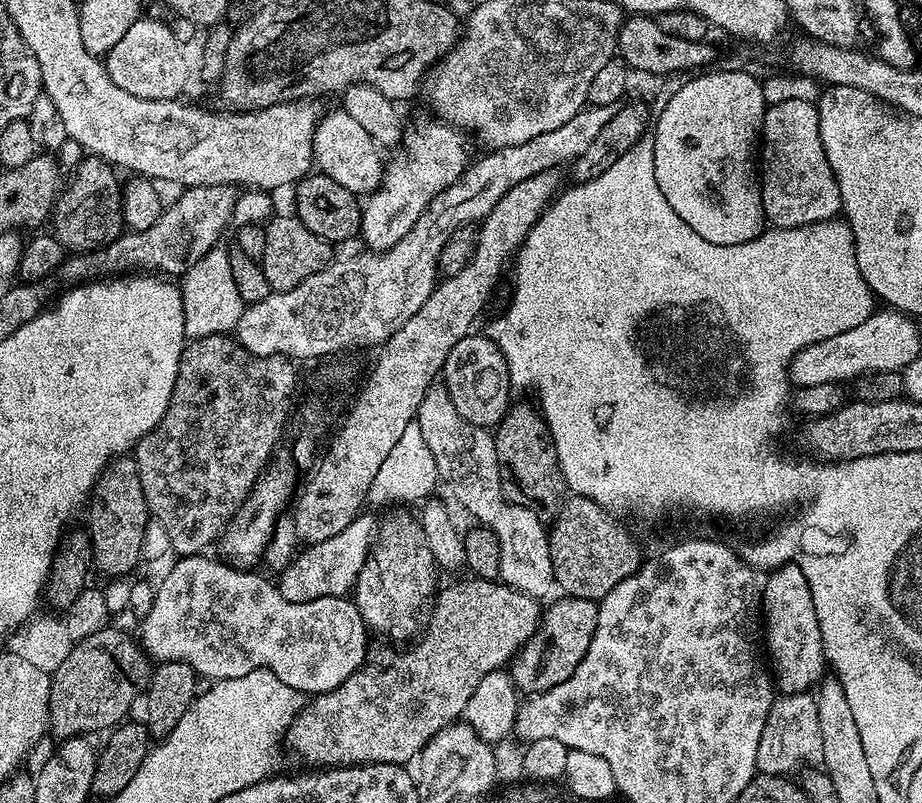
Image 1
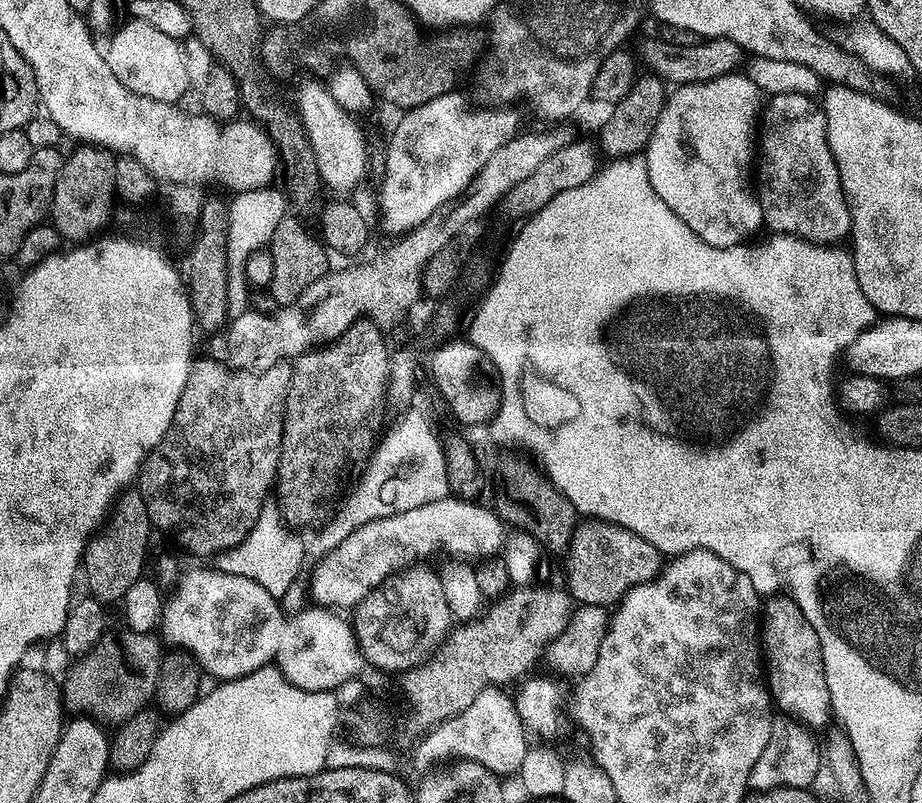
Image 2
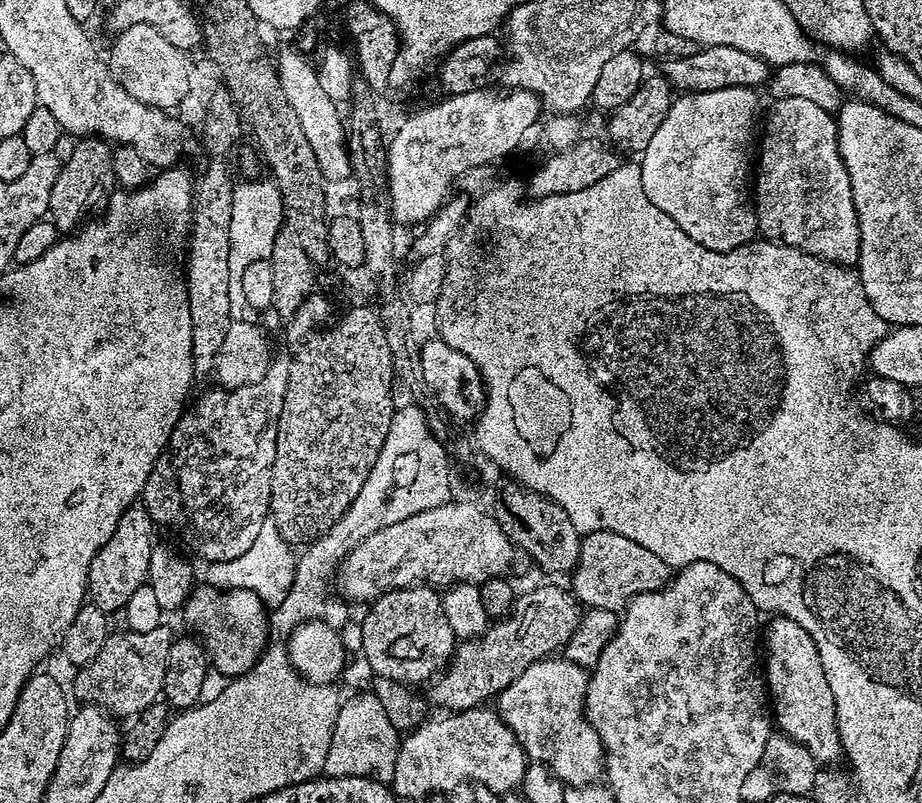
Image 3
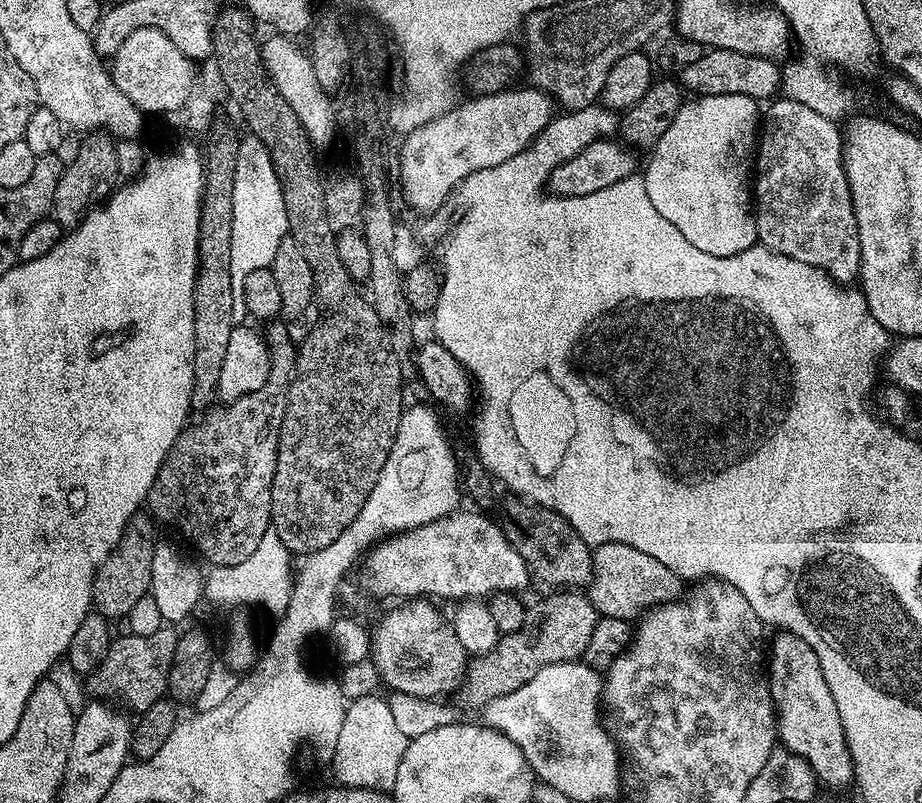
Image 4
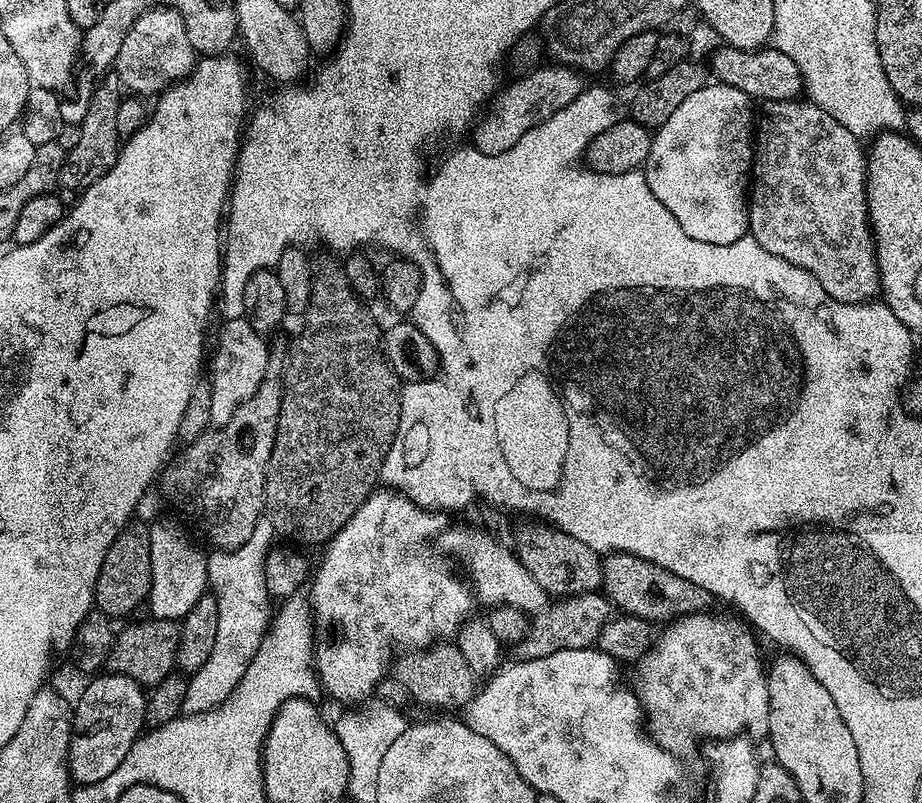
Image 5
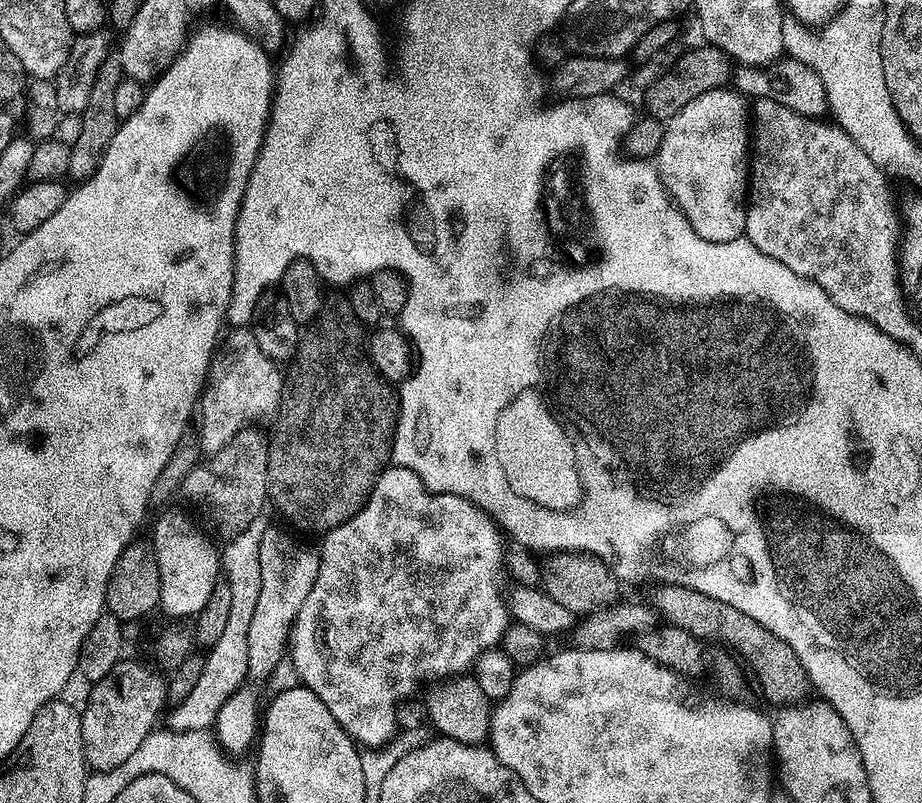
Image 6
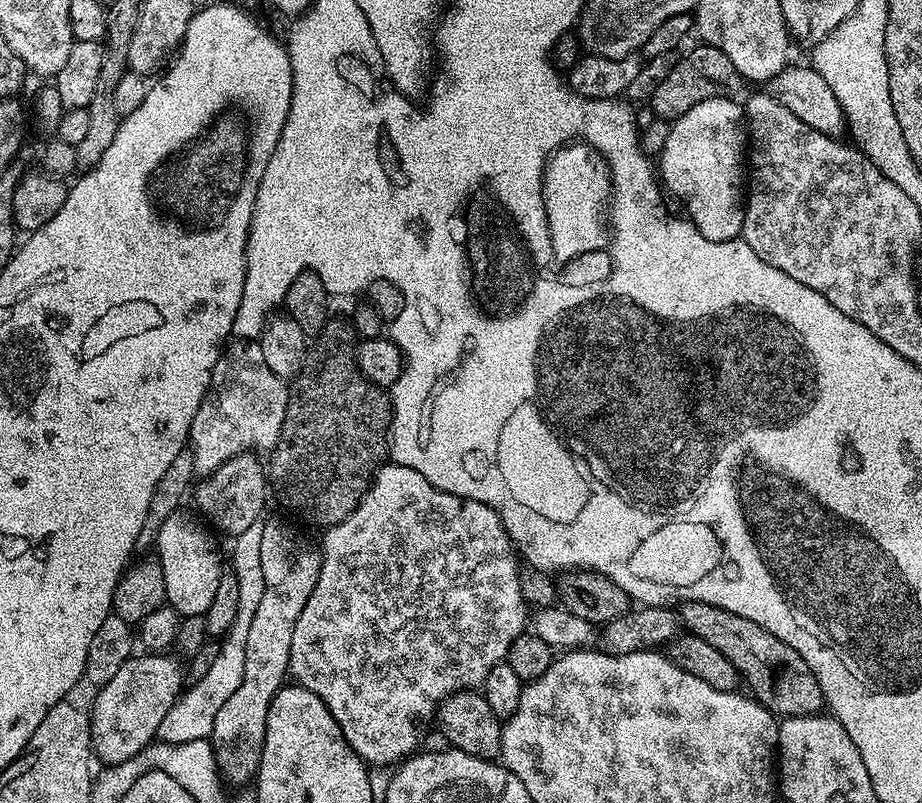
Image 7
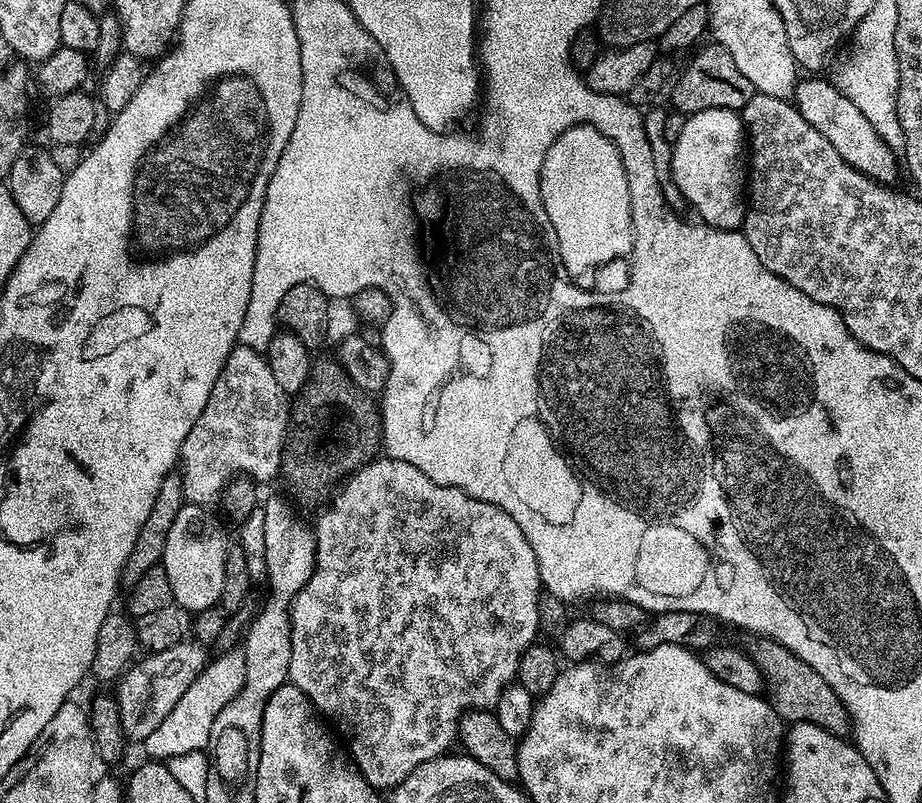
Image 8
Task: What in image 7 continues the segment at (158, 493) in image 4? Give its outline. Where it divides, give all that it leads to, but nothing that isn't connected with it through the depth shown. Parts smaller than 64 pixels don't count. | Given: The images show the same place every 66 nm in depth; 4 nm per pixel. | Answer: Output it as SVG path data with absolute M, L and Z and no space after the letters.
M251 451L239 452L234 458L222 462L218 470L203 477L195 485L194 496L196 492L196 504L201 512L199 515L217 533L225 532L226 535L232 536L231 538L239 538L257 527L256 519L264 512L264 495L267 494L268 488L270 492L270 480L266 475L265 465L263 468L259 459L261 460L261 457Z

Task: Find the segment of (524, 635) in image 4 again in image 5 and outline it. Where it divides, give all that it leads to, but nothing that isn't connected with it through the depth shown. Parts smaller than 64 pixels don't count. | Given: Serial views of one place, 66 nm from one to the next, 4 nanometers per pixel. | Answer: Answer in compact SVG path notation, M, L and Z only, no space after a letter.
M599 591L583 592L577 596L565 596L549 603L543 612L531 617L528 633L515 645L515 654L521 660L546 658L562 650L582 650L593 647L600 639L602 626L614 615L613 605L607 596Z

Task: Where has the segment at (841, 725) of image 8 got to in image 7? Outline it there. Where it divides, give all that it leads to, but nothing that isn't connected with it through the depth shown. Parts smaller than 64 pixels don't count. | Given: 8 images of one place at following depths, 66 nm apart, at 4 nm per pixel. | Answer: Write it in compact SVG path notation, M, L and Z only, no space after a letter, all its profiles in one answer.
M697 600L681 603L679 607L678 615L683 627L730 658L740 672L743 683L752 687L751 695L760 701L761 706L769 708L773 716L814 716L825 711L822 686L818 686L814 670L806 666L806 658L802 658L794 646L786 646L782 638L774 638L770 630L762 630L758 622L750 622L750 618L742 618L742 614L730 614L730 610Z

